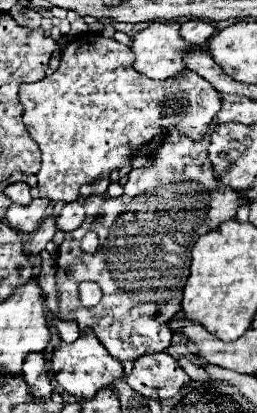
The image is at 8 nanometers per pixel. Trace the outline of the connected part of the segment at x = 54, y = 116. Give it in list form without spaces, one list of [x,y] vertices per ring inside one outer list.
[[[89,31],[77,35],[65,45],[55,73],[37,83],[21,85],[19,101],[23,105],[23,123],[43,153],[43,163],[37,173],[39,197],[51,201],[75,201],[81,185],[95,183],[97,179],[109,177],[113,169],[125,167],[145,143],[153,141],[153,137],[161,133],[179,131],[191,141],[201,141],[205,137],[213,115],[221,109],[221,93],[195,71],[181,71],[165,81],[147,79],[133,71],[134,59],[127,45]]]

